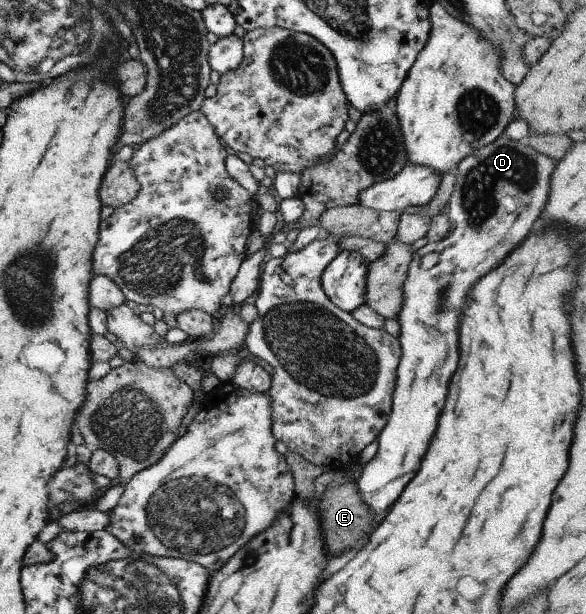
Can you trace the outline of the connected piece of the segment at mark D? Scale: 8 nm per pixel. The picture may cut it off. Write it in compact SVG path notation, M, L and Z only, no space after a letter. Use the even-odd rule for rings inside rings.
M498 137L457 163L453 172L453 191L447 205L446 216L450 221L450 230L441 241L427 242L421 249L412 253L412 260L402 285L401 309L396 317L400 327L397 341L401 357L396 367L391 411L387 423L376 437L376 454L367 464L360 467L354 477L361 499L374 514L385 511L399 497L407 481L415 475L419 461L427 451L427 443L435 433L437 415L443 409L447 393L447 383L453 371L457 369L457 327L461 315L459 311L465 305L467 291L477 279L495 269L495 265L499 265L503 257L525 239L531 229L531 223L543 211L553 169L555 163L549 157L533 151L524 141L511 141L505 137ZM425 253L437 253L437 263L423 270L419 267L419 258Z

